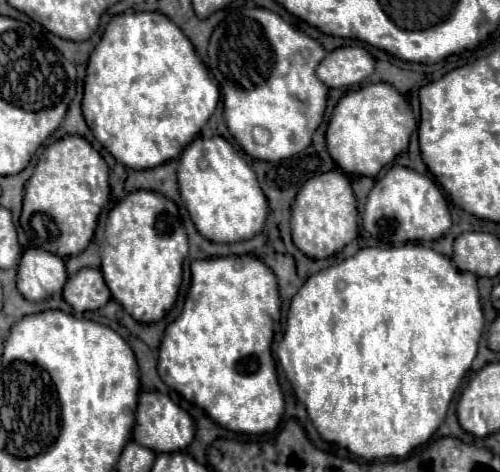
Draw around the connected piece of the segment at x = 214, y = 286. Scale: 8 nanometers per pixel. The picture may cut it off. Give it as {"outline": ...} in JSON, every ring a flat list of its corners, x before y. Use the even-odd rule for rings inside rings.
{"outline":[[253,255,211,257,191,263,191,287,181,315,167,325,159,347,157,371,165,385,179,391,187,401,199,405,225,429,261,435,279,425,283,415,283,393,277,383,271,339,279,319,279,291,275,273]]}

